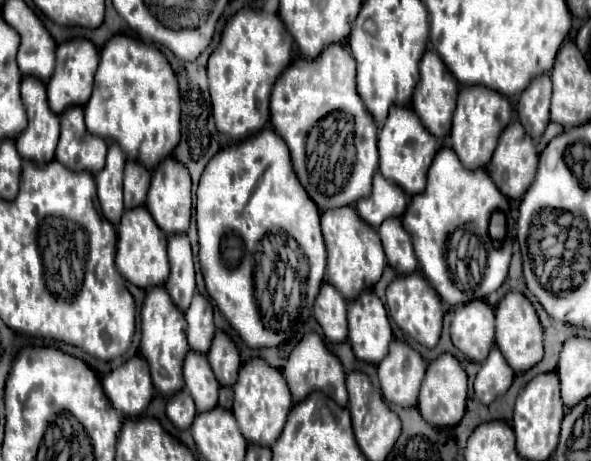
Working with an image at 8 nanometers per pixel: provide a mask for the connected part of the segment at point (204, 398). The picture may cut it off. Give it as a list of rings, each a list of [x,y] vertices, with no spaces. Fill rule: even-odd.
[[[188,352],[184,360],[184,380],[186,390],[190,392],[198,412],[210,412],[218,406],[220,384],[216,384],[212,368],[208,368],[206,356],[200,356],[198,352]]]

